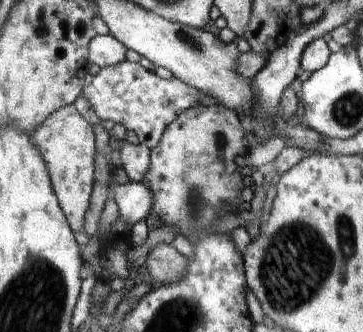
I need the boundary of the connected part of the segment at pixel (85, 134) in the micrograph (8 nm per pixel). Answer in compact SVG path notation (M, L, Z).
M73 104L66 105L41 122L31 137L46 163L54 194L67 218L68 226L72 232L80 231L94 184L95 138L92 124L80 115Z

